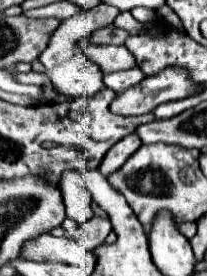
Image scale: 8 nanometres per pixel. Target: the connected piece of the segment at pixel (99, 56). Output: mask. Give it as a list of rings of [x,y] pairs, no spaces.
[[[81,43],[85,53],[101,65],[103,73],[113,73],[113,71],[125,71],[137,67],[135,57],[129,53],[127,47],[113,47],[113,45],[89,45]]]

